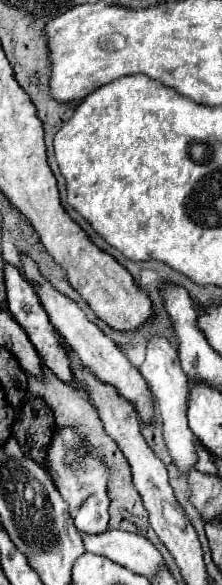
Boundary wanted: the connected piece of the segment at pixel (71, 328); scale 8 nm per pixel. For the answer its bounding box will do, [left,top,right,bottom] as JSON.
[19,252,155,422]

